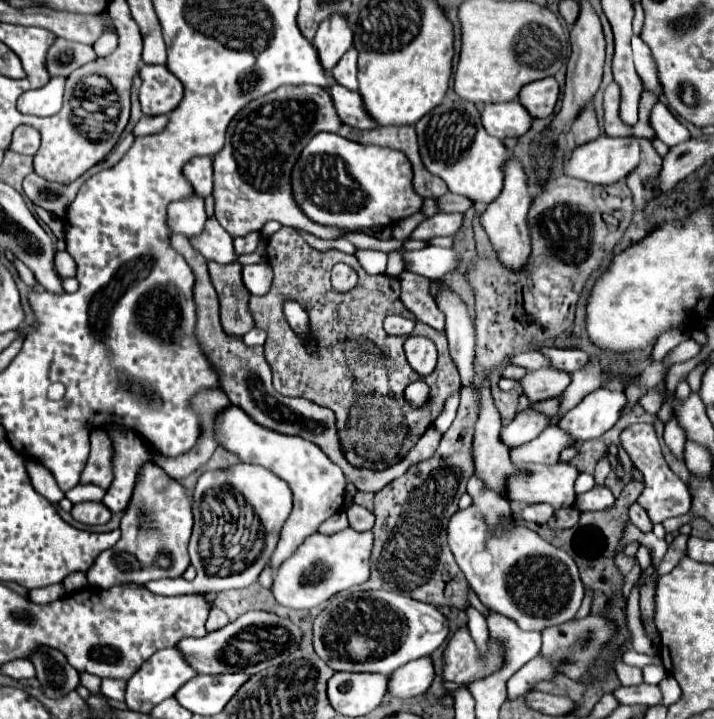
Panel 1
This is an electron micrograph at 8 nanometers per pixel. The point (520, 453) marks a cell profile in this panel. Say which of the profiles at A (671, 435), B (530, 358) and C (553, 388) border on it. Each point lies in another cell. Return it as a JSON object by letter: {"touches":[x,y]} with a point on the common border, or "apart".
{"A":"apart","B":"apart","C":"apart"}

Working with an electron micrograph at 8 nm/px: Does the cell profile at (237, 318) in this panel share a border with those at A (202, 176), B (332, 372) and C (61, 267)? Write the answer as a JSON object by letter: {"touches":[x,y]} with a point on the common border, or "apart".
{"A":"apart","B":{"touches":[250,311]},"C":"apart"}

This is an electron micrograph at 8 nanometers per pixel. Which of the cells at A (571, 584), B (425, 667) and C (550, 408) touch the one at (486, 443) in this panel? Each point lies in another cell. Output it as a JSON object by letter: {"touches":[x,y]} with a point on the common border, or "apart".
{"A":{"touches":[487,486]},"B":"apart","C":"apart"}

